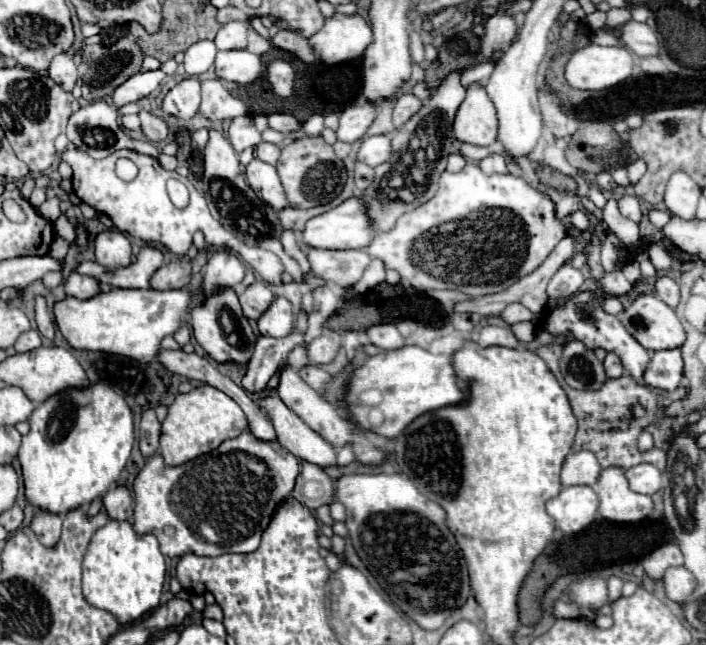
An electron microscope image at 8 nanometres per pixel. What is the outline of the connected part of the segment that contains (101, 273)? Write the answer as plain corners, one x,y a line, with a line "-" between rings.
142,248
136,262
122,270
106,270
96,262
82,262
78,266
80,274
90,274
112,288
150,288
152,274
162,266
162,252
156,248

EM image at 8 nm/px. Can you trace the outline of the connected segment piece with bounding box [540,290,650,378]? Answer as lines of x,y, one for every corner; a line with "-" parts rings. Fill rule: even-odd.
576,292
574,296
570,296
562,306
556,306
552,310
548,310
544,316
542,316
542,322
540,322
540,328
544,328
546,332
554,334
554,336
560,336
560,334
572,334
576,340
584,342
590,350
594,348
604,348
606,352
614,352
620,360
622,360
622,366
624,370
634,376
634,378
642,378
648,362
650,362
650,352
622,326
622,322
612,316
612,314
606,314
604,312
604,298
596,296
594,292

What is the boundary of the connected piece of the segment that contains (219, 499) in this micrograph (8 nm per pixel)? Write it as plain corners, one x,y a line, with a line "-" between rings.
248,430
240,436
224,440
214,452
202,454
182,466
166,466
162,456
152,456
146,466
138,472
134,490
134,532
138,536
154,534
160,542
160,552
170,558
180,558
184,554
196,556
220,556
226,552
254,552
260,544
260,536
266,530
276,506
290,498
300,462
294,460
284,446
278,442
262,442
254,438

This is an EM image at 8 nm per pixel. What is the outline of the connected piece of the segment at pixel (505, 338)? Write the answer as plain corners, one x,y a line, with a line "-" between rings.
484,326
480,332
478,332
478,338
476,342
480,346
506,346
506,348
518,348
518,340
516,336
510,332
510,328
506,326

